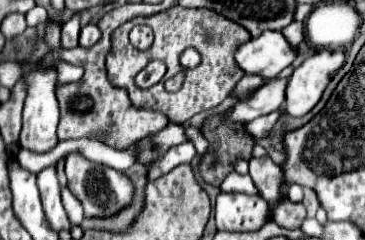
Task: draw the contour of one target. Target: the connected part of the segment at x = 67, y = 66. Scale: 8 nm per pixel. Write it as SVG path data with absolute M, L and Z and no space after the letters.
M56 61L56 71L58 71L58 85L68 85L68 83L76 83L82 79L84 71L74 67L72 63L66 61Z

